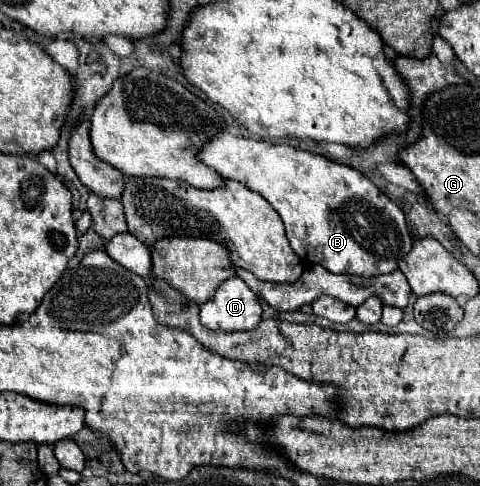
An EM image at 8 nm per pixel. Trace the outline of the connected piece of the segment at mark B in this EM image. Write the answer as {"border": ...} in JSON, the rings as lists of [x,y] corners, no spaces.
{"border":[[[215,133],[199,149],[197,159],[207,167],[213,167],[221,177],[235,179],[267,199],[267,203],[279,213],[281,221],[285,223],[285,233],[293,251],[303,261],[323,265],[327,267],[327,271],[337,275],[371,279],[393,273],[397,269],[397,261],[411,251],[413,241],[409,237],[403,211],[357,169],[331,161],[323,155],[295,149],[291,145],[275,145],[267,141],[237,137],[231,133]]]}

